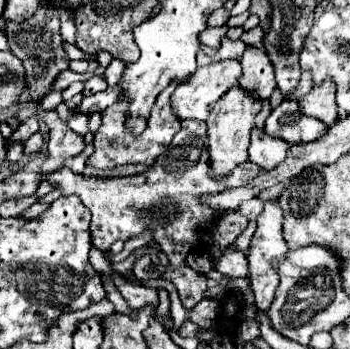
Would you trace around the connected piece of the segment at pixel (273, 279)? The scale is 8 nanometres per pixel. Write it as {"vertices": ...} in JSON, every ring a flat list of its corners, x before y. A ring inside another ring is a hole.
{"vertices":[[277,201,265,203,261,215,257,217,257,231,251,239,251,247,249,247,251,253,247,257,247,261,249,261,249,283,251,283,251,289,253,289,253,295,255,295,255,305,261,311,269,309,269,305,273,303,273,297,275,297,275,289,279,285,279,275,271,267,271,261,273,259,283,259,283,255,287,255,287,251,289,251,287,243,283,241,281,227,283,227,283,211,281,211,279,203]]}

